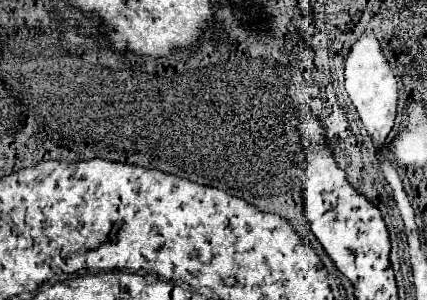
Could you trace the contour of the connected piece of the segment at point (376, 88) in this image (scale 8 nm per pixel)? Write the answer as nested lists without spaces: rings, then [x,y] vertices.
[[[366,29],[364,35],[352,45],[348,57],[346,57],[346,91],[368,131],[372,141],[376,145],[382,145],[386,135],[390,133],[396,117],[396,101],[398,101],[398,89],[396,89],[396,77],[382,55],[382,49],[378,45],[378,39],[374,37],[372,29]]]

